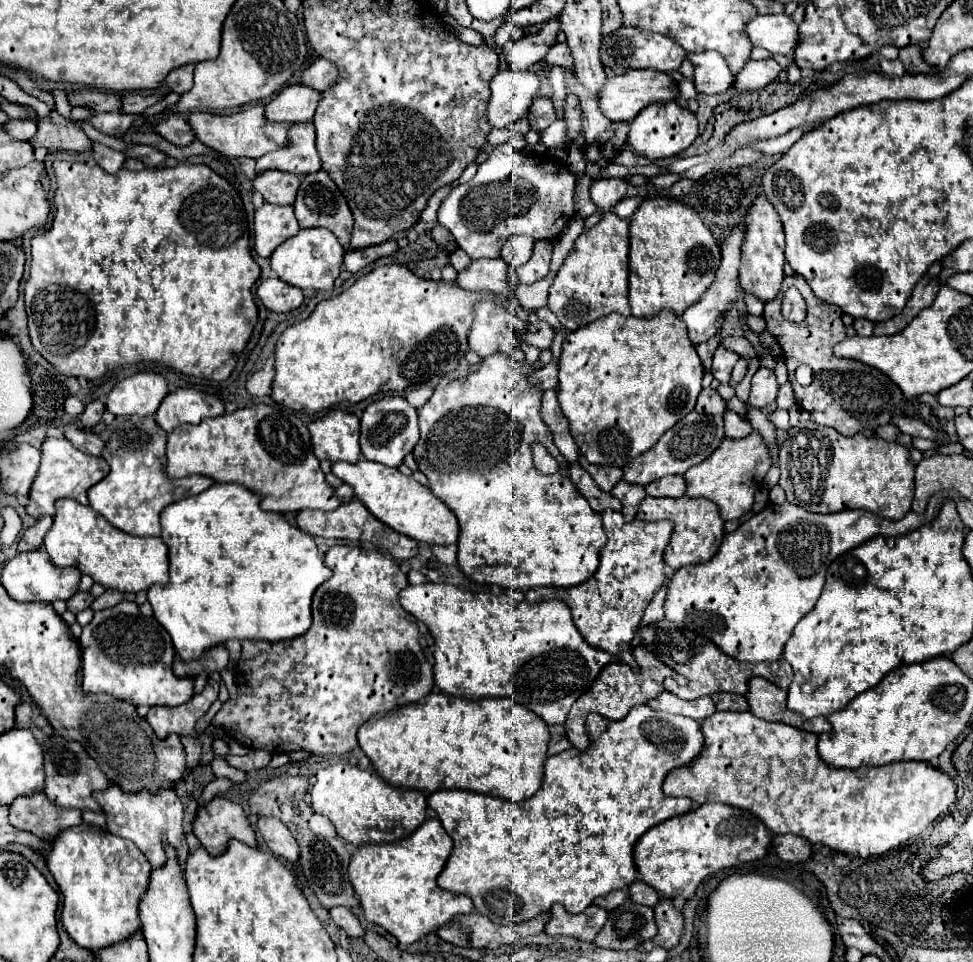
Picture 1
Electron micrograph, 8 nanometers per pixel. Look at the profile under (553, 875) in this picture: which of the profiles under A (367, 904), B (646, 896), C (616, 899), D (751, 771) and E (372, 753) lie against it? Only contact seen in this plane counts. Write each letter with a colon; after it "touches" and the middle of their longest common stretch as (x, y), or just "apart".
A: touches (444, 866)
B: touches (632, 882)
C: touches (609, 893)
D: touches (684, 765)
E: touches (498, 796)

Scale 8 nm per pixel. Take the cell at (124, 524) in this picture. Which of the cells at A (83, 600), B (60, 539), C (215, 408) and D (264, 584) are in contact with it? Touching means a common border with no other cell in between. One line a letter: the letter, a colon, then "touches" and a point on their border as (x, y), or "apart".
A: apart
B: touches (117, 527)
C: touches (158, 425)
D: touches (177, 501)

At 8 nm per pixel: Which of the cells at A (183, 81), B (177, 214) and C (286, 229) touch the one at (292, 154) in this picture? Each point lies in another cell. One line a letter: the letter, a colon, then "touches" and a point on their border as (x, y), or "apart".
A: apart
B: apart
C: apart

